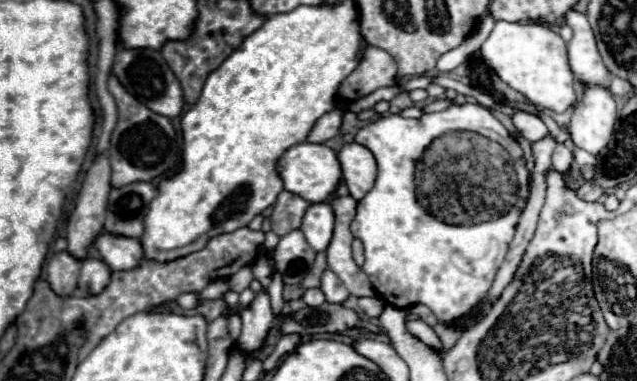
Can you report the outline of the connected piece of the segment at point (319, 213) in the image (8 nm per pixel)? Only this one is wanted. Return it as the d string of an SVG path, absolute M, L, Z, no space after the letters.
M327 202L321 204L311 204L305 210L303 222L301 222L301 232L305 234L307 244L315 252L327 250L331 236L333 236L333 210Z

